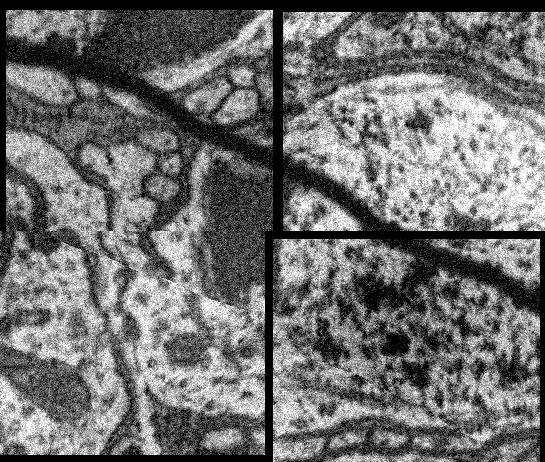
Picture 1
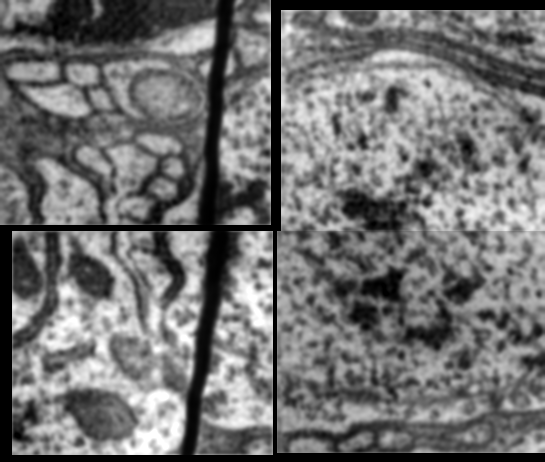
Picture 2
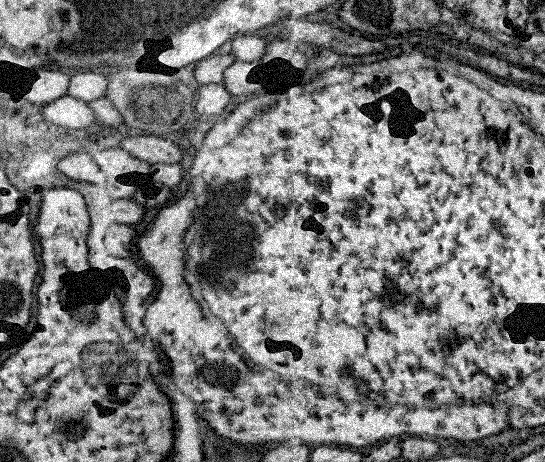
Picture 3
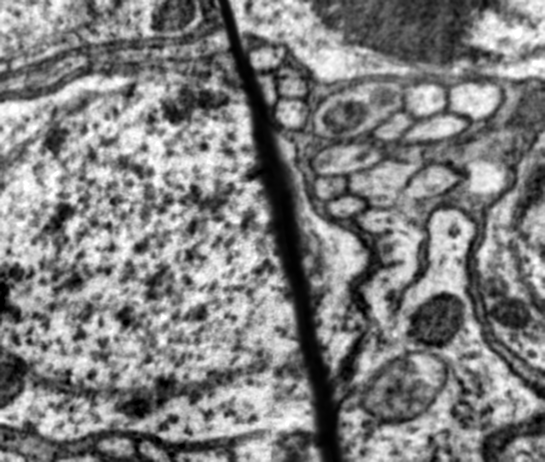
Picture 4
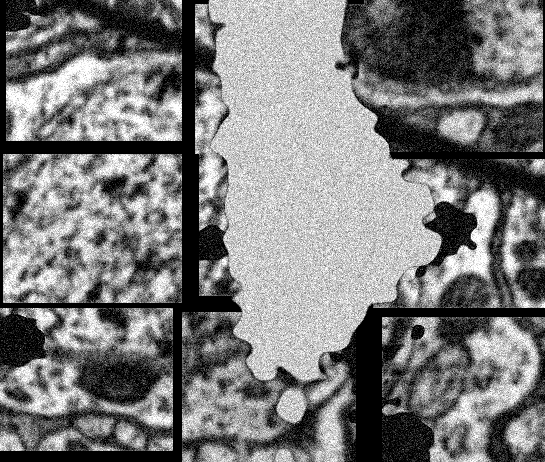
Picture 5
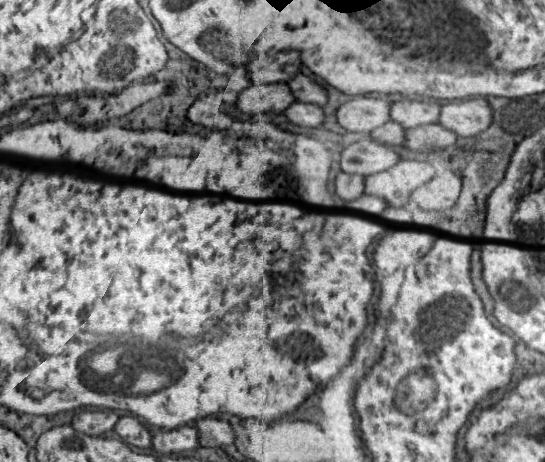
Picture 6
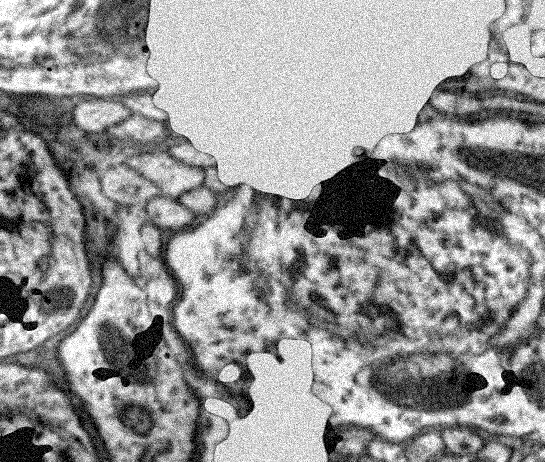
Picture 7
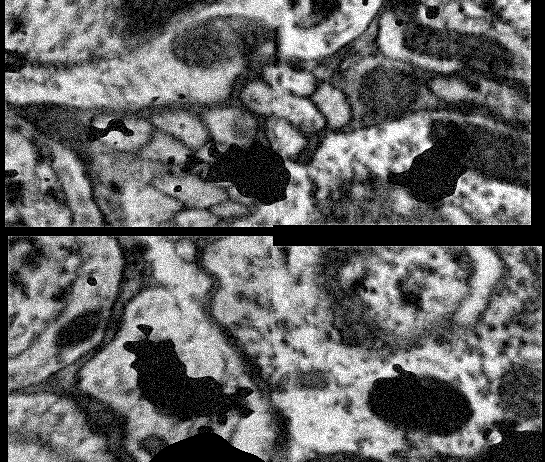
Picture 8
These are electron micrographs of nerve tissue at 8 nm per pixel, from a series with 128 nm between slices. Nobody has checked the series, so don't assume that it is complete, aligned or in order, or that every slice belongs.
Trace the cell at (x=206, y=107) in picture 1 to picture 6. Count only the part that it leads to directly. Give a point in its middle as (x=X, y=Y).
(x=304, y=90)

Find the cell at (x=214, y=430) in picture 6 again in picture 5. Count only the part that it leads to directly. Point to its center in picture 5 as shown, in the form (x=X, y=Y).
(x=217, y=456)

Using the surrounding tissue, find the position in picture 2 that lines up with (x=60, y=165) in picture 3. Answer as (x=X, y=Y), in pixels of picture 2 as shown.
(x=79, y=162)

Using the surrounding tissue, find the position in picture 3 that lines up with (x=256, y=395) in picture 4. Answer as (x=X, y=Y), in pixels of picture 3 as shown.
(x=306, y=399)

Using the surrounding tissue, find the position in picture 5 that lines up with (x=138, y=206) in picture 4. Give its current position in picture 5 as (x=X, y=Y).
(x=138, y=191)

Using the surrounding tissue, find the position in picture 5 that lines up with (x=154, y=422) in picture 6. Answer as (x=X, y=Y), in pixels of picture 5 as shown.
(x=138, y=428)

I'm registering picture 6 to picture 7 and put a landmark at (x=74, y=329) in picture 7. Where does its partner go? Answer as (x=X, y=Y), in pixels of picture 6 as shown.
(x=483, y=324)

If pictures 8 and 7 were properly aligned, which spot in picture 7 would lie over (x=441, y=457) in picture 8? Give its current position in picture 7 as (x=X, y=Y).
(x=441, y=425)

